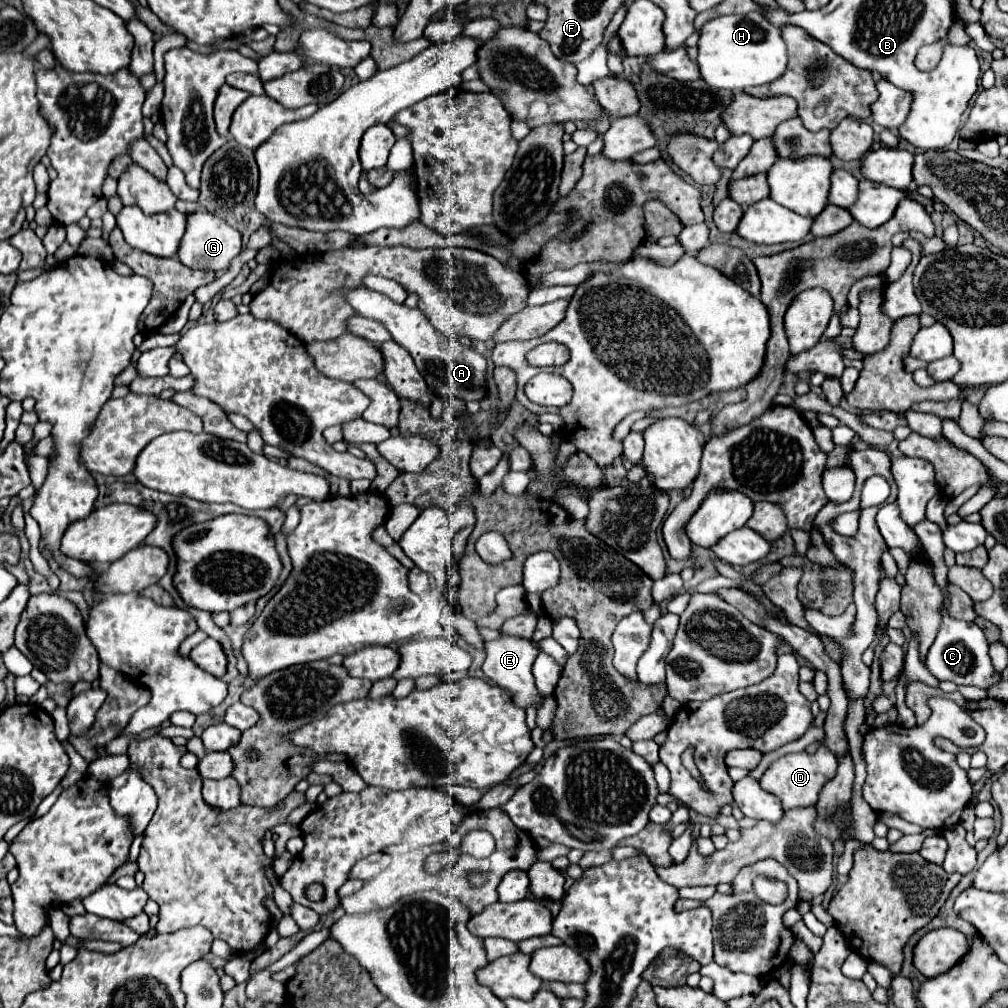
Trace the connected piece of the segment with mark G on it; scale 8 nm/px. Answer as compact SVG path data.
M195 211L187 215L187 229L185 235L179 241L177 257L183 265L191 269L213 269L213 271L225 271L229 269L231 261L241 253L243 243L241 243L241 233L231 227L227 221L207 213L207 211Z

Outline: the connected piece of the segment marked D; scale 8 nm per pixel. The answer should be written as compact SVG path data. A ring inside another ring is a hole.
M819 745L817 753L813 755L807 755L805 751L801 753L789 753L789 755L783 755L781 759L777 759L767 771L765 775L761 777L761 787L773 795L777 795L787 809L795 809L795 807L809 807L809 805L815 805L817 799L819 799L819 791L823 789L823 785L827 781L833 779L833 775L837 773L837 759L835 755L825 747L825 745Z

